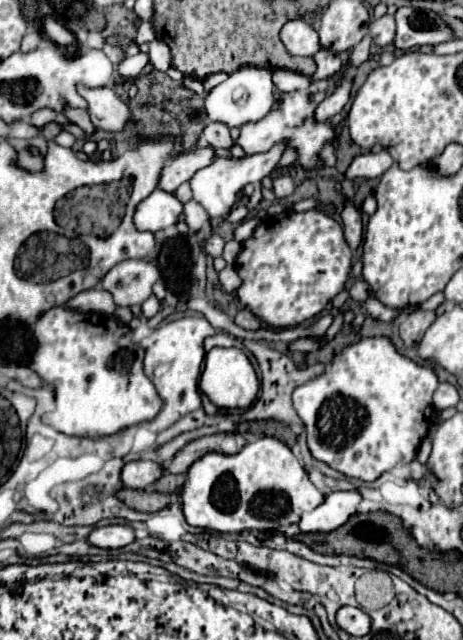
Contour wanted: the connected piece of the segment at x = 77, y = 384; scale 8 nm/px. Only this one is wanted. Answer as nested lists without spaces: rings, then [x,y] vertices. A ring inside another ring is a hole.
[[[55,306],[37,320],[35,340],[37,348],[29,360],[29,368],[55,390],[55,410],[47,414],[47,424],[51,424],[57,432],[79,438],[103,438],[123,432],[139,422],[153,420],[161,412],[163,400],[143,372],[145,350],[133,342],[133,330],[115,316],[95,312],[85,314],[65,306]]]

